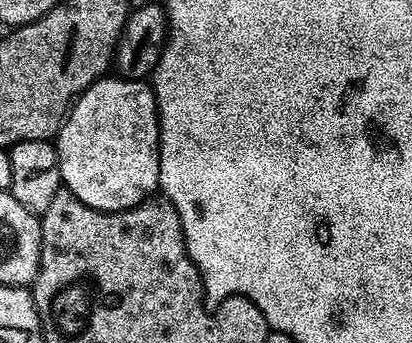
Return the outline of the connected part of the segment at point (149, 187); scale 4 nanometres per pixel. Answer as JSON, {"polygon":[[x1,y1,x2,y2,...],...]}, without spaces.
{"polygon":[[104,76,94,82,88,90,84,90,75,99,69,113,63,119,63,127,57,135,57,149,59,151,59,171,63,177,62,185,77,196,89,208,98,210,132,210,142,202,148,201,159,190,159,105,155,103,155,91,146,81,134,78,120,78,118,76]]}

